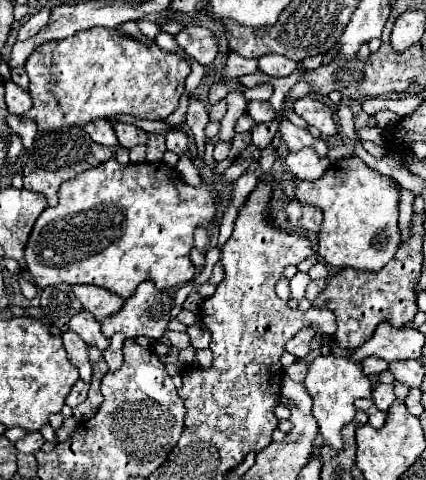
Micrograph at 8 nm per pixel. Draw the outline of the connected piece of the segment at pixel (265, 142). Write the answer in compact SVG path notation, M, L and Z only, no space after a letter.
M270 121L266 125L256 125L252 129L252 143L262 151L262 149L266 149L266 147L272 145L272 139L274 139L276 131L278 131L276 121Z

